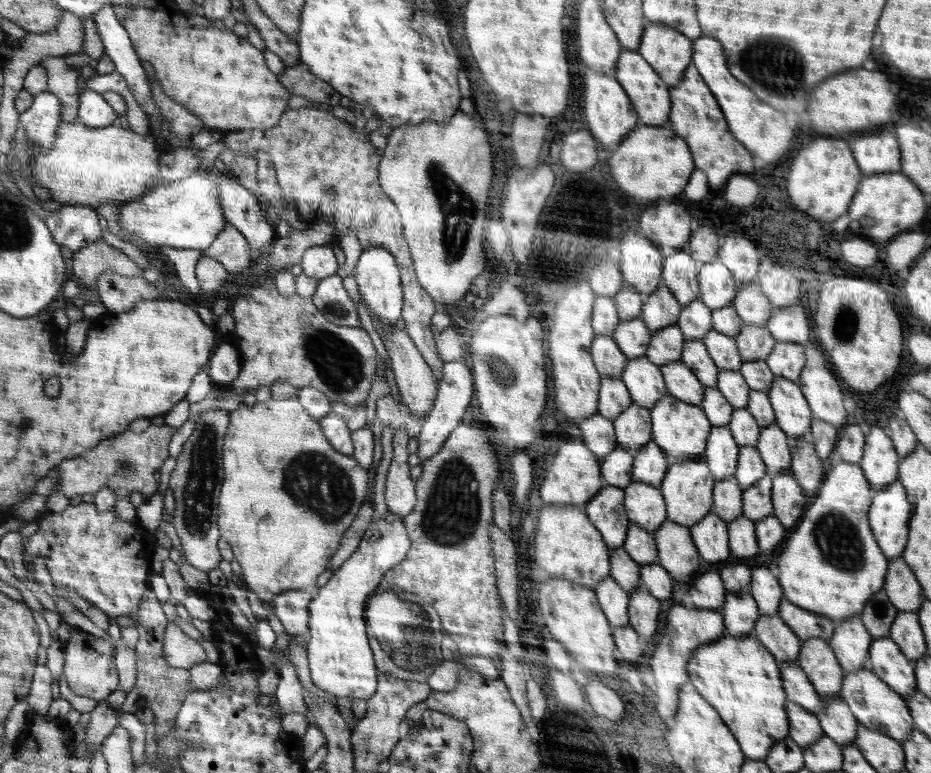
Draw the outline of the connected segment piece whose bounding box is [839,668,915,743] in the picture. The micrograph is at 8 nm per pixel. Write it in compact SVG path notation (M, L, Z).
M864 668L843 674L842 687L839 696L844 699L859 724L872 730L880 730L892 737L896 742L906 742L914 729L914 722L910 716L906 700L896 691L892 691L876 674Z

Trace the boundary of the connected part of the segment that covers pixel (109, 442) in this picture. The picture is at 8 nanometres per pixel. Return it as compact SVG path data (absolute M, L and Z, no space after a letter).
M151 424L146 430L136 434L126 429L123 433L103 438L98 445L92 447L79 457L64 461L55 466L59 481L58 492L68 499L79 494L93 494L103 488L109 488L117 496L130 497L132 492L140 492L144 499L157 493L159 482L154 477L164 461L169 457L168 448L175 433L174 427L167 424L156 426Z

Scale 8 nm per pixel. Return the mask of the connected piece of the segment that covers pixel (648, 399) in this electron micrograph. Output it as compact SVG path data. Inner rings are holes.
M646 356L628 359L621 379L633 403L638 406L651 409L656 402L667 395L660 367L656 367L646 359Z

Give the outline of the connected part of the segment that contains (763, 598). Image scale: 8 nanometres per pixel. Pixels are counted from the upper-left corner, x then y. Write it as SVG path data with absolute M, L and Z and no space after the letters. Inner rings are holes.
M754 565L751 569L751 583L748 592L757 602L759 613L774 616L779 612L783 590L779 579L772 575L768 568L758 568Z

